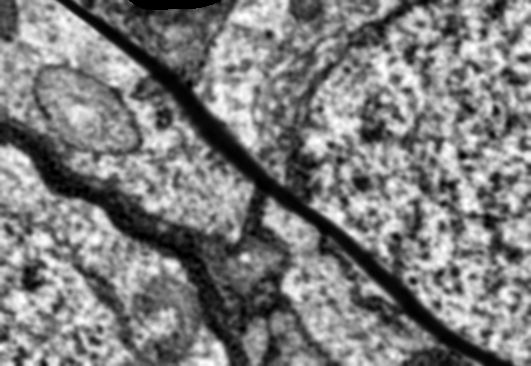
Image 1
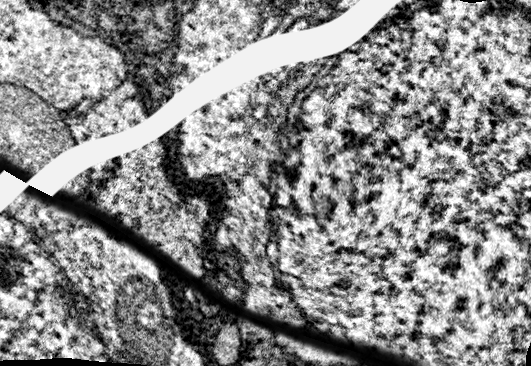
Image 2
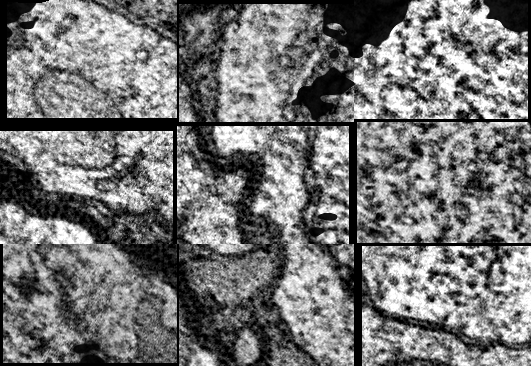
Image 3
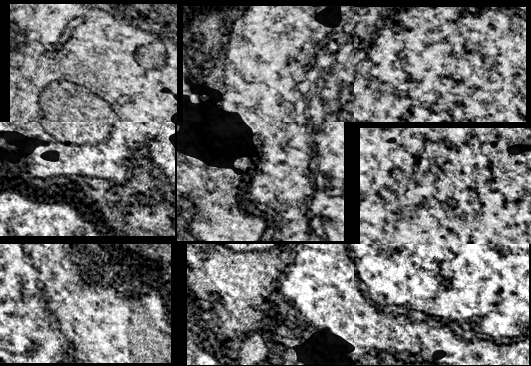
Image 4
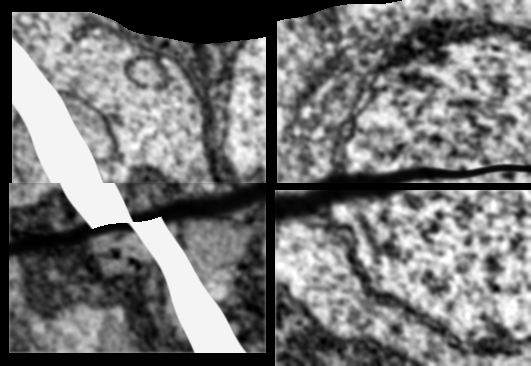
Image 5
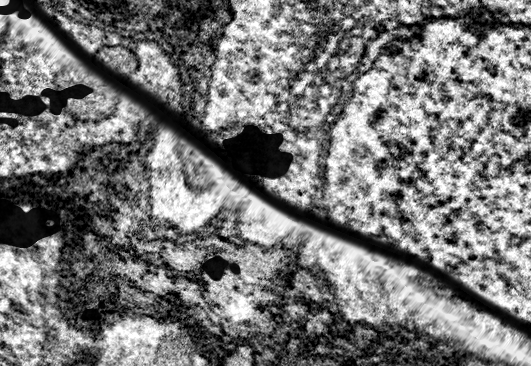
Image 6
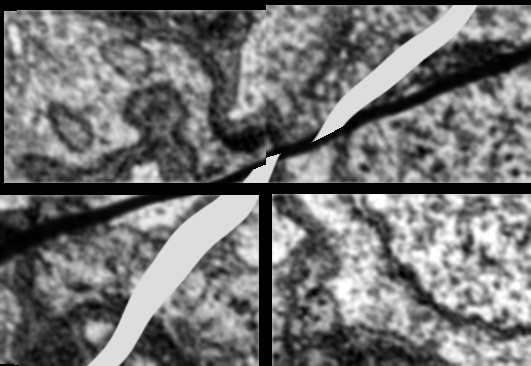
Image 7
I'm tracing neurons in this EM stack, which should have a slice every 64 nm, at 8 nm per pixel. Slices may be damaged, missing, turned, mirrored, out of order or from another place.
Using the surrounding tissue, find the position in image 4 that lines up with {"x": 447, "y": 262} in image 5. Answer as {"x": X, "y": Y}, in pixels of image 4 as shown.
{"x": 455, "y": 256}

